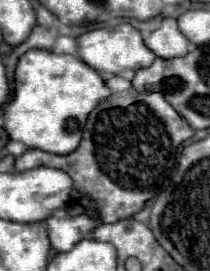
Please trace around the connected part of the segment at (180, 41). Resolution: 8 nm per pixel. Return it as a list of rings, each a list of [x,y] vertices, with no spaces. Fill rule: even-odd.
[[[170,17],[162,19],[162,25],[156,31],[152,31],[144,39],[144,43],[156,57],[162,57],[162,59],[188,53],[188,39],[178,31],[176,19],[170,19]]]

